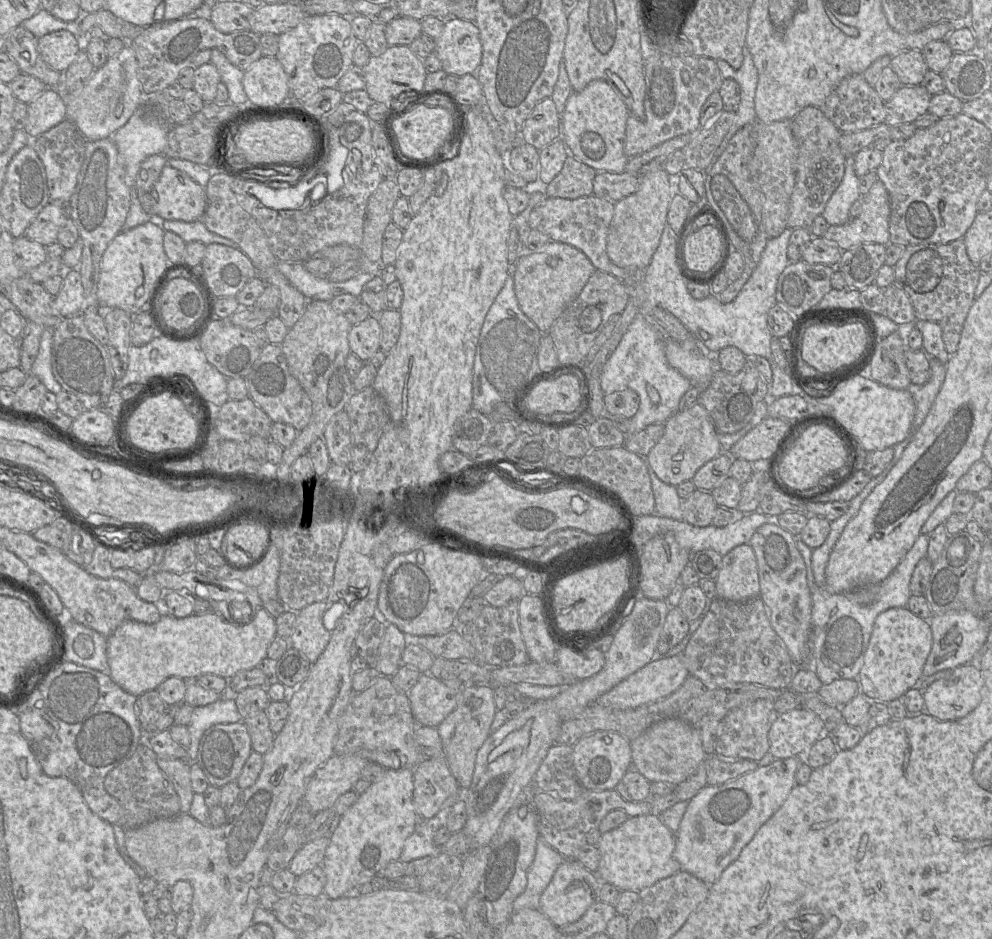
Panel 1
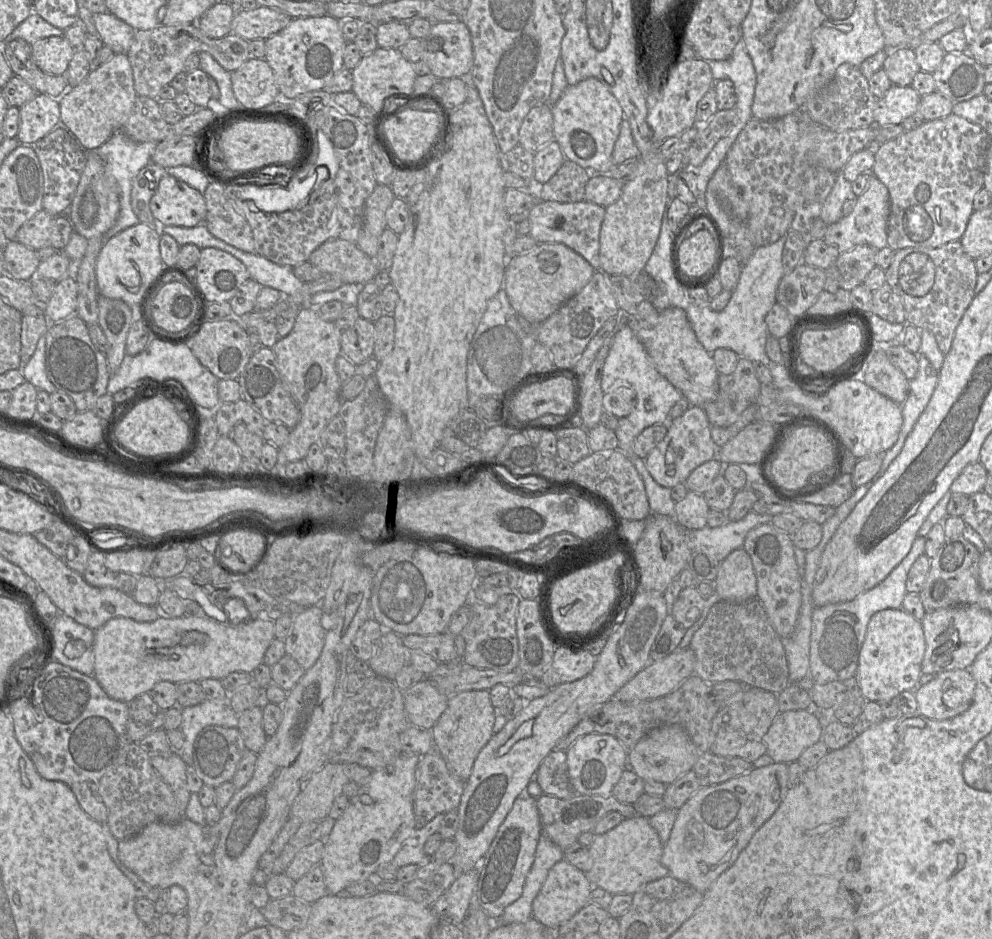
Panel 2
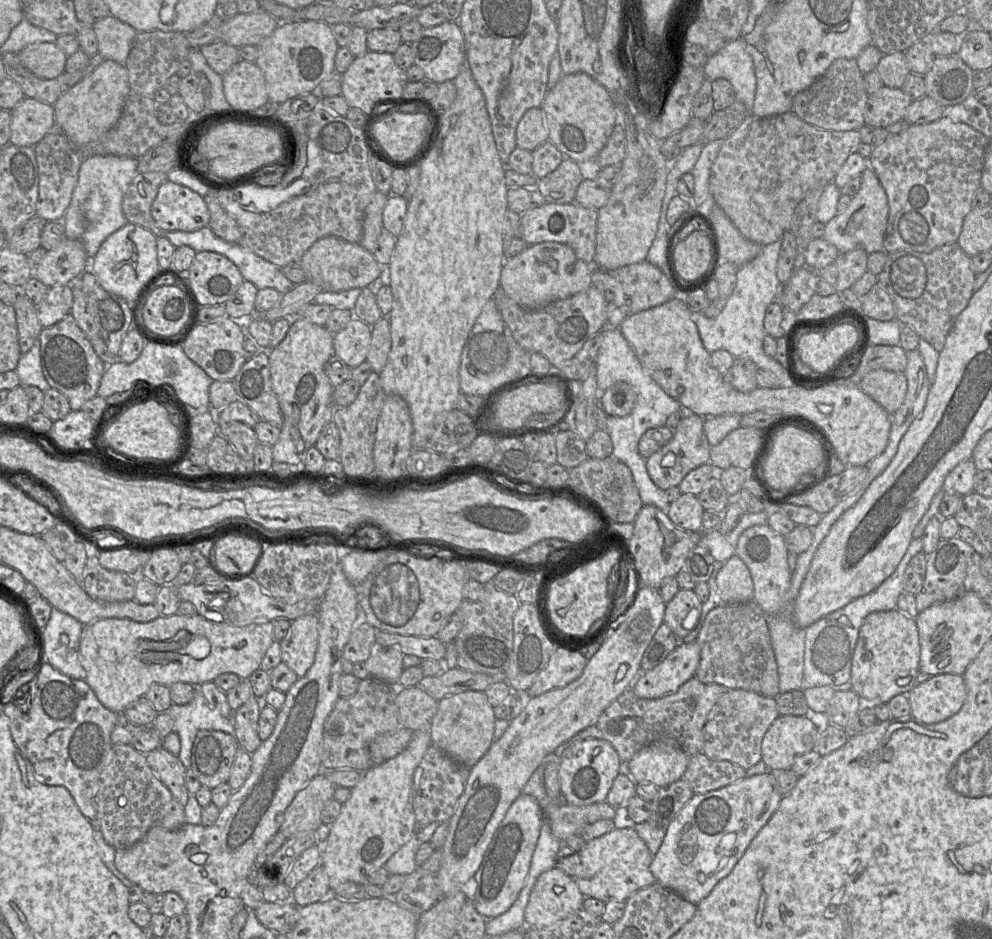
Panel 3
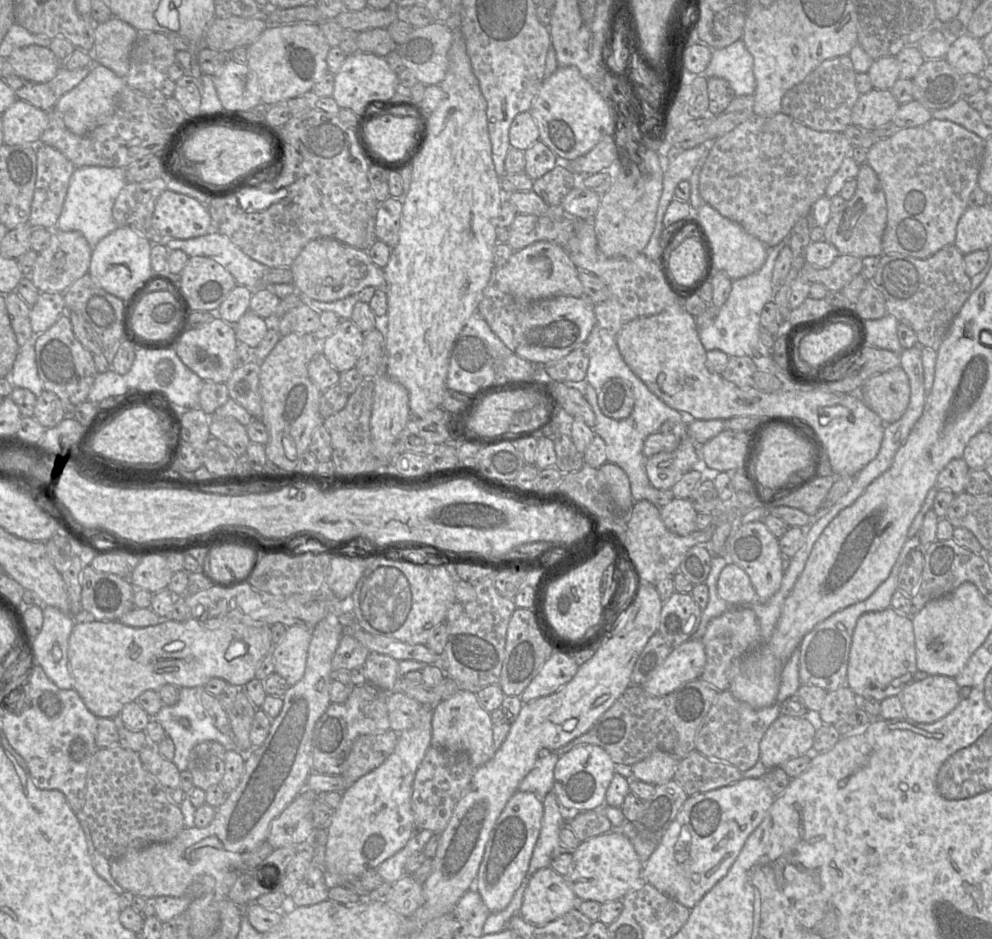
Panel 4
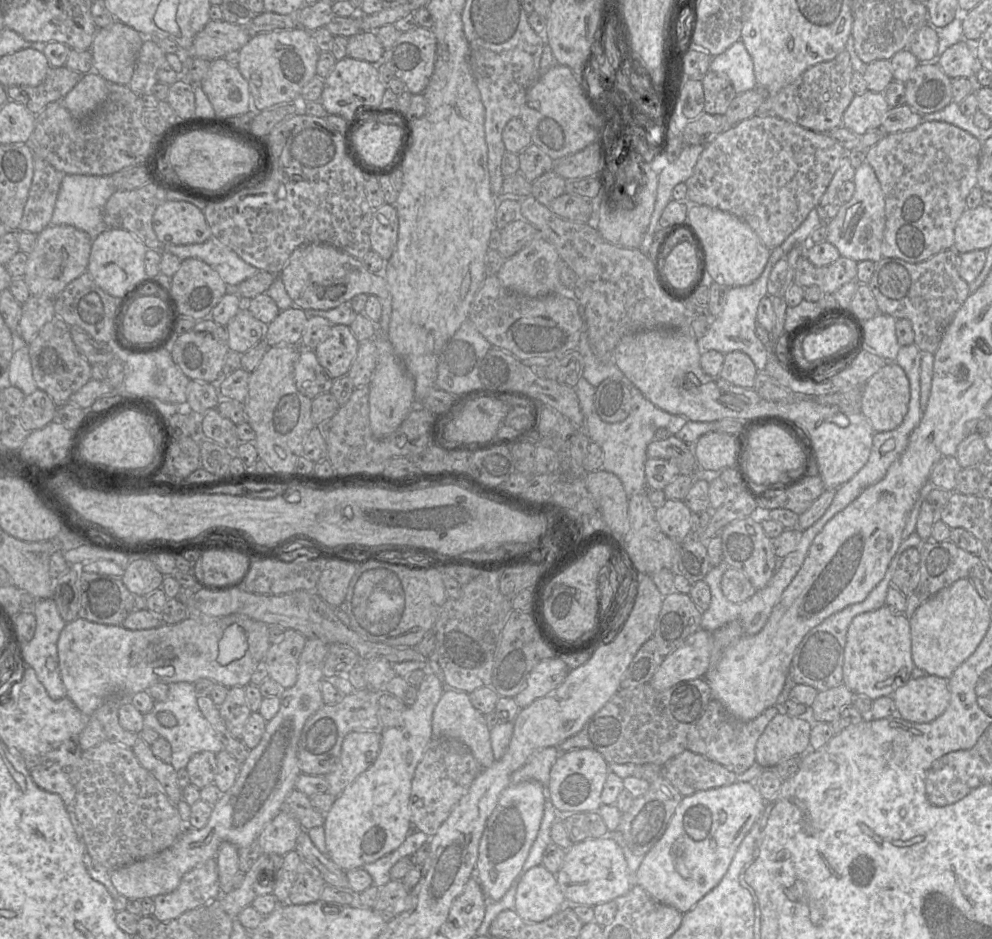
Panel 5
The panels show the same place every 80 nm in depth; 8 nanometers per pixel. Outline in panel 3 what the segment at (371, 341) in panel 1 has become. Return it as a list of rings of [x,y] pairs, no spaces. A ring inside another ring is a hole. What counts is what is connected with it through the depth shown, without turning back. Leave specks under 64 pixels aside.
[[[353,318],[346,327],[334,335],[334,354],[341,358],[350,368],[355,368],[366,361],[372,326]]]

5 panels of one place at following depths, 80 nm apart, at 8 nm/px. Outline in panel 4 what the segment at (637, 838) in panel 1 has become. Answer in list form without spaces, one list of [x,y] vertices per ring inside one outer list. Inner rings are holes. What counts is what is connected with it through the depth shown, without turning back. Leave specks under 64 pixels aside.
[[[610,831],[581,842],[573,851],[572,869],[564,877],[579,901],[593,900],[604,904],[620,901],[629,893],[641,889],[647,883],[643,878],[643,867],[644,864],[640,861],[629,838],[620,832]]]

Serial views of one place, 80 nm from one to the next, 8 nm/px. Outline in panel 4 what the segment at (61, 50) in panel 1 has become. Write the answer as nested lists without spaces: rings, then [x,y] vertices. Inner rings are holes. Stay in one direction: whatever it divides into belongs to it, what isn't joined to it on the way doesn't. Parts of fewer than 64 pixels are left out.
[[[37,45],[17,49],[6,60],[15,75],[33,83],[52,80],[63,66],[49,47]]]

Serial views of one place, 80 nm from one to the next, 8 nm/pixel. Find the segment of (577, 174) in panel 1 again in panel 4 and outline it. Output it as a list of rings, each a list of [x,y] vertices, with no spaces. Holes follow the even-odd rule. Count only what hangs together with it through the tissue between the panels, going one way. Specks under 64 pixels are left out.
[[[557,157],[557,165],[533,181],[533,191],[551,207],[560,207],[563,198],[578,184],[579,177],[567,168],[568,162]]]

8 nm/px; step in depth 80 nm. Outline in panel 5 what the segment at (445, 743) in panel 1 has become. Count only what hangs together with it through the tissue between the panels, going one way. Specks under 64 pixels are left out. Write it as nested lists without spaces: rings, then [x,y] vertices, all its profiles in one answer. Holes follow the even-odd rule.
[[[446,688],[437,703],[432,718],[432,734],[434,738],[451,738],[469,747],[472,755],[483,769],[494,763],[491,747],[490,728],[486,724],[485,715],[471,703],[470,693]]]

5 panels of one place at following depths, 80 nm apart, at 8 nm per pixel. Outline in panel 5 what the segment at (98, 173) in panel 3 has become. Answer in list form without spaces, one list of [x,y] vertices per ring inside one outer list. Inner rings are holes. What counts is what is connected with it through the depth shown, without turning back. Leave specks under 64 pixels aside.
[[[66,174],[61,182],[50,225],[69,225],[85,232],[91,239],[107,229],[103,209],[116,191],[111,176]]]

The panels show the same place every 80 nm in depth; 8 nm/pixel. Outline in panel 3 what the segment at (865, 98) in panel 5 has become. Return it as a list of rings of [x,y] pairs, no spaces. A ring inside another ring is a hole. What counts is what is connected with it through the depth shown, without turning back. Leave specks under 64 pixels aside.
[[[881,87],[869,95],[865,125],[885,128],[902,120],[913,99],[900,88]]]

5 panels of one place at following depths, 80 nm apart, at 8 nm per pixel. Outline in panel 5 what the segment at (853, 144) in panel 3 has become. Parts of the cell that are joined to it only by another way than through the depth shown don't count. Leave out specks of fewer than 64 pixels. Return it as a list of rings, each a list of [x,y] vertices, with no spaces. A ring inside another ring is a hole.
[[[757,114],[720,133],[705,146],[692,175],[685,181],[686,200],[717,208],[749,224],[771,251],[780,246],[806,219],[830,184],[846,149],[826,133],[818,133],[773,114]]]

